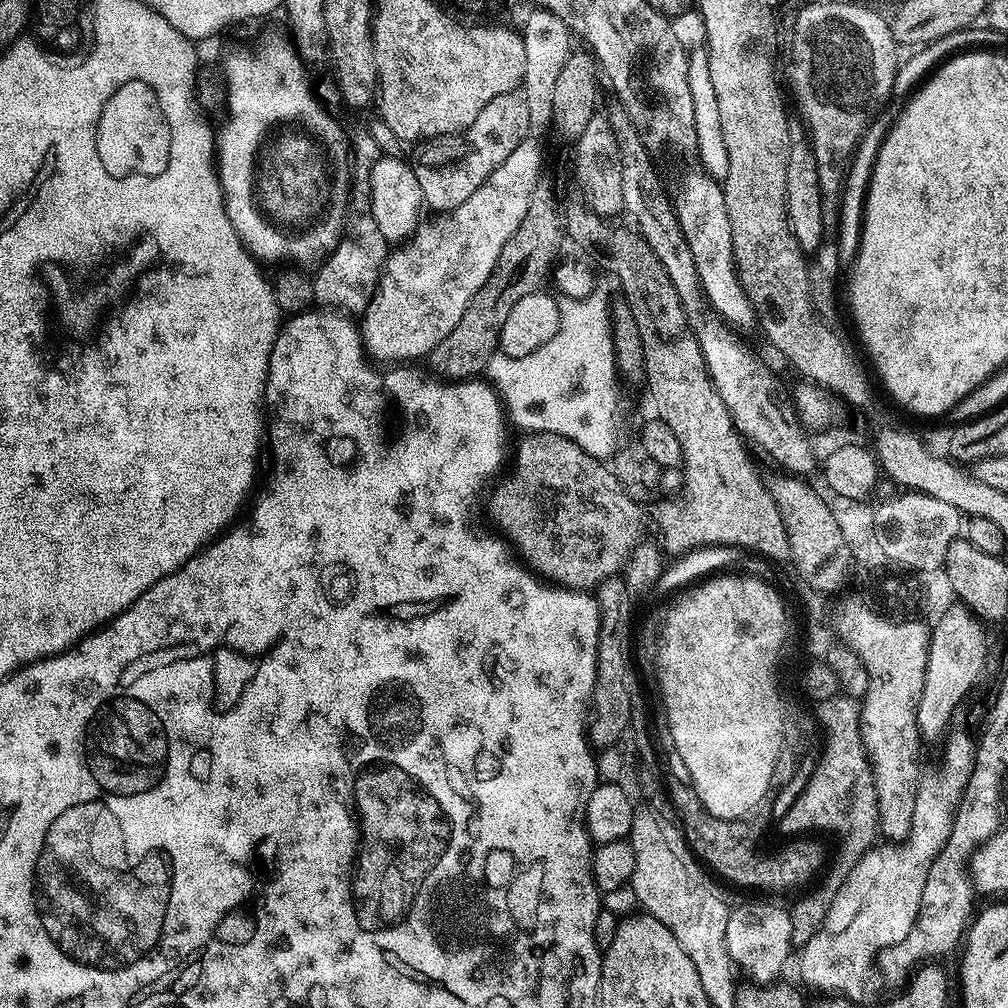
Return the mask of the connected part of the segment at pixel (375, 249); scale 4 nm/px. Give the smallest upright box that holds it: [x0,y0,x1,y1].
[313,128,390,310]

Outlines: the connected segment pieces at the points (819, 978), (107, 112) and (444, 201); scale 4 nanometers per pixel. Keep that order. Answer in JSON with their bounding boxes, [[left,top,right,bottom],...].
[[799,732,976,1002],[96,80,170,177],[412,92,533,214]]

